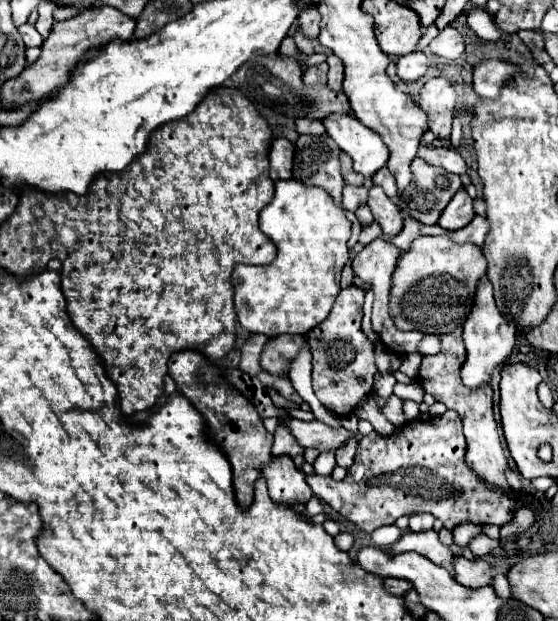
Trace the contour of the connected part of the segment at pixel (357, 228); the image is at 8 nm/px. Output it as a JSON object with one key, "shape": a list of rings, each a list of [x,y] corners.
{"shape":[[[344,210],[344,212],[346,217],[348,217],[348,220],[352,224],[352,227],[351,227],[352,235],[348,241],[348,248],[352,249],[355,246],[355,244],[358,243],[359,235],[361,233],[361,225],[353,212],[350,212],[347,210]]]}

